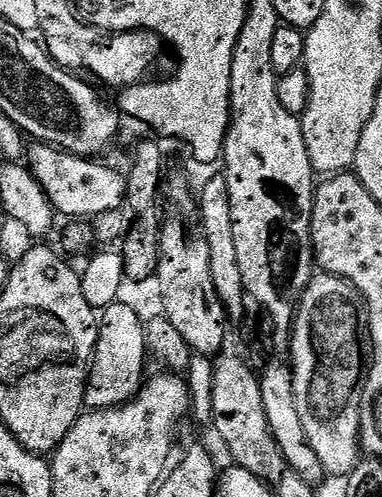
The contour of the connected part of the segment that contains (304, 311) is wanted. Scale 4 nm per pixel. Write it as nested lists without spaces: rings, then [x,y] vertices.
[[[316,272],[305,287],[289,330],[291,382],[297,416],[305,427],[309,447],[317,451],[324,474],[346,478],[361,460],[358,420],[347,421],[357,386],[365,373],[365,349],[359,346],[361,313],[355,310],[357,294],[345,279]]]

